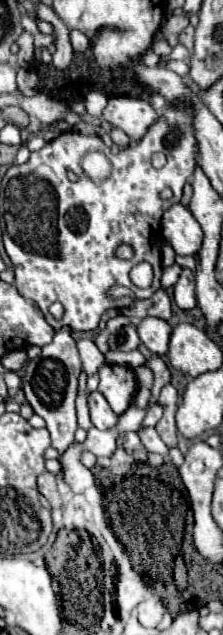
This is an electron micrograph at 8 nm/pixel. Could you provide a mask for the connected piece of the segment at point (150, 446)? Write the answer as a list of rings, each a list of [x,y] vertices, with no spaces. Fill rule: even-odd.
[[[142,428],[142,430],[138,430],[138,436],[140,436],[140,440],[148,452],[168,456],[168,446],[162,442],[162,438],[158,436],[158,432],[154,428]]]

